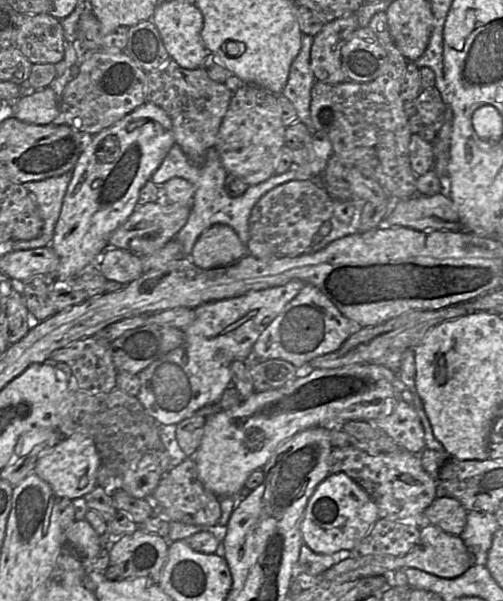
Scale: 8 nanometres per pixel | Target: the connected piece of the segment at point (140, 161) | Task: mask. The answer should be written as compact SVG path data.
M146 102L115 124L92 136L72 170L72 178L63 198L58 221L50 246L59 257L59 265L50 279L70 280L85 267L95 264L108 248L110 235L138 206L141 188L150 180L175 144L172 122L159 106Z

